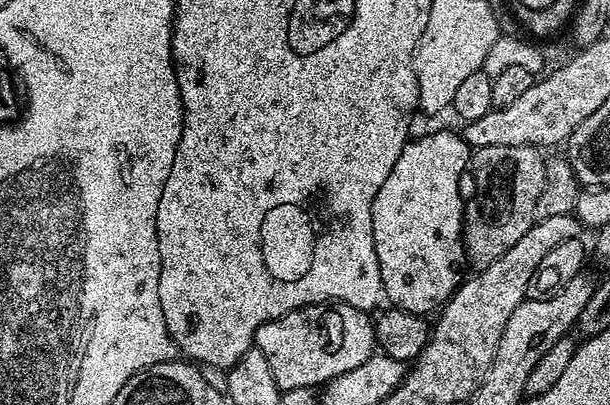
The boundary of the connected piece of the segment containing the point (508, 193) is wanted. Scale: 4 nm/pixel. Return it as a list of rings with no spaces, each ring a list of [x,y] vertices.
[[[514,146],[513,148],[478,148],[472,153],[471,161],[466,172],[465,194],[466,201],[463,204],[463,253],[466,261],[475,265],[476,271],[481,271],[489,264],[493,264],[493,260],[497,260],[497,256],[505,256],[505,252],[509,252],[509,248],[513,248],[513,244],[517,244],[517,240],[521,240],[521,236],[525,236],[525,232],[529,232],[529,228],[535,225],[537,219],[535,217],[535,202],[541,196],[543,185],[545,184],[545,158],[534,146]]]

